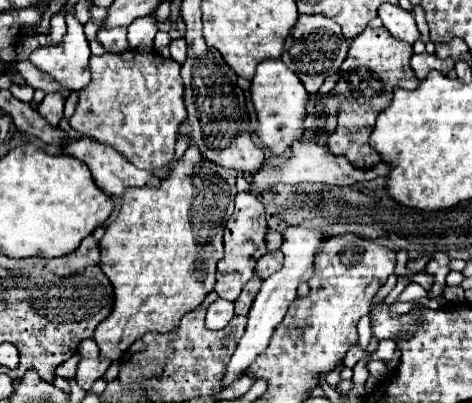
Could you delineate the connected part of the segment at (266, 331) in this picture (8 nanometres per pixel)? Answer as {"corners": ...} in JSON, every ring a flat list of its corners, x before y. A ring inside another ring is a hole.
{"corners":[[288,227,284,231,284,243,282,243,282,253,284,253,284,267,282,271,274,273,270,279,266,279,262,283,262,289,260,293,256,295,256,301,248,313,248,327,246,327,246,333,244,337,240,339,238,347,236,347,236,353,232,355,228,367,226,367,226,375,224,375,224,387,228,387,234,379,238,379,242,375,242,371,246,367,250,367,250,363,256,359,256,355,260,355,266,347,268,347,268,341,274,333,274,327,284,319,286,315,286,309,288,305,296,299,296,287,302,283,302,281,308,281,314,267,312,267,312,261,314,261,314,253,318,249,318,243,322,243,324,239,324,233,322,231,314,231,314,229,304,229,304,227]]}

